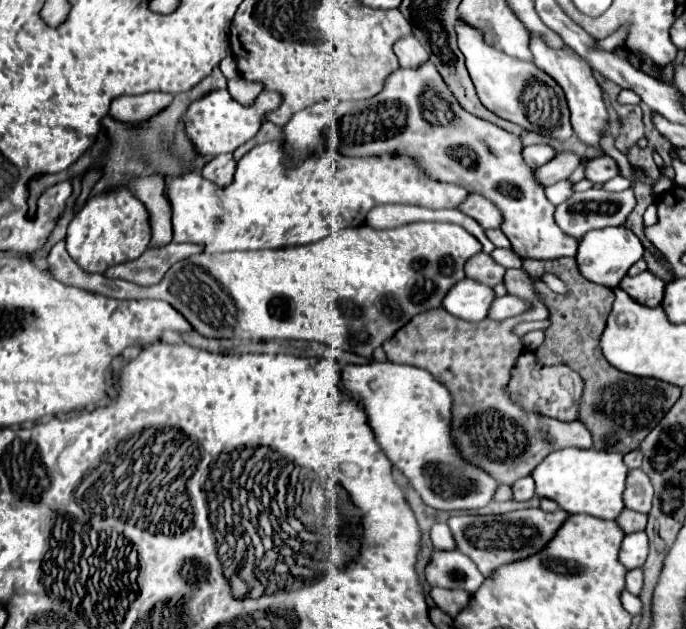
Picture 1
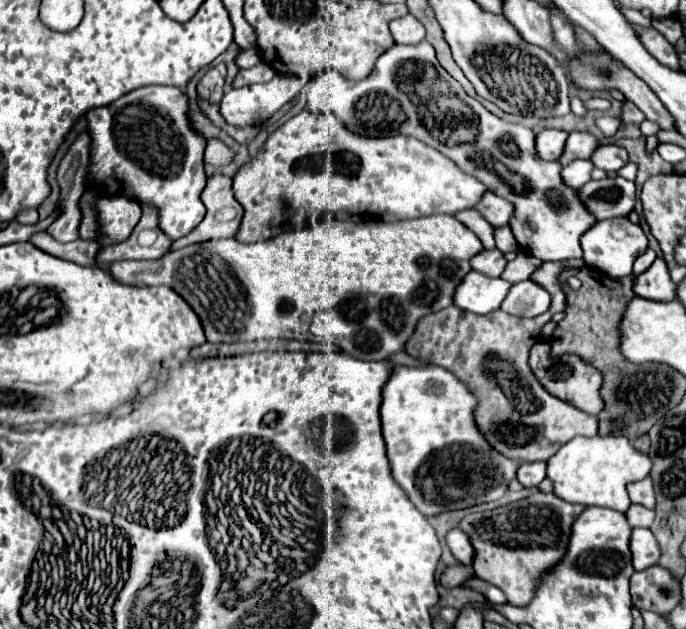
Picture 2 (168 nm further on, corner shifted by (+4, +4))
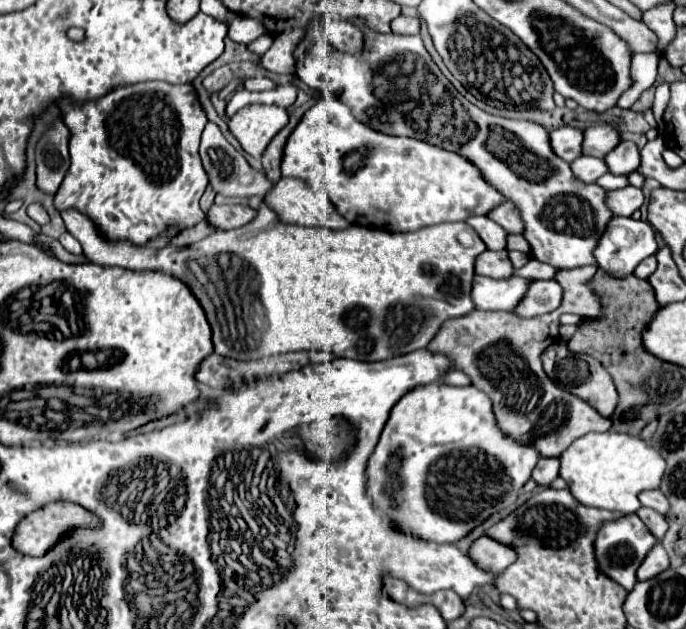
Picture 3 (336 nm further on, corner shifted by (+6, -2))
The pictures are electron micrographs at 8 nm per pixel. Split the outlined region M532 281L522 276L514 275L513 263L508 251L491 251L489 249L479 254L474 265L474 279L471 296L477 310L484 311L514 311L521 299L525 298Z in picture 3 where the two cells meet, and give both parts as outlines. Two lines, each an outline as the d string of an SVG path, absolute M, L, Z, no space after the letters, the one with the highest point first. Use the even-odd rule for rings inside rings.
M489 249L479 254L474 265L474 275L488 278L504 279L514 275L513 263L509 259L508 251L491 251Z
M474 275L471 296L477 310L514 311L525 298L532 281L518 275L494 279Z

